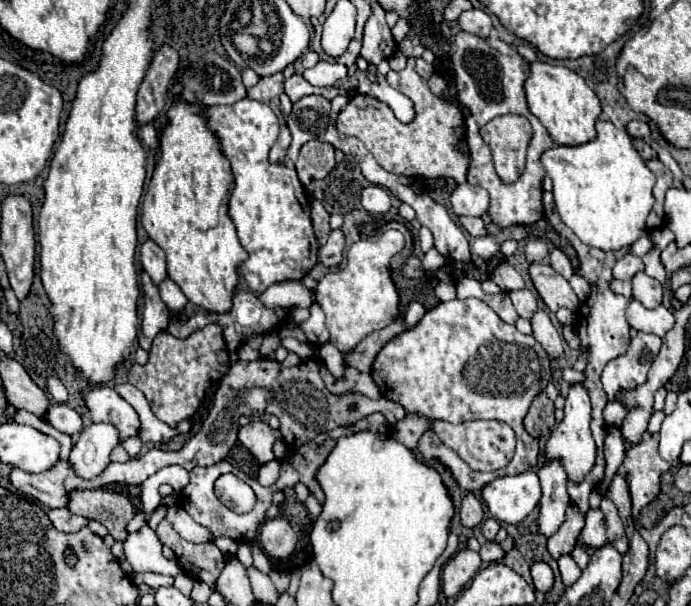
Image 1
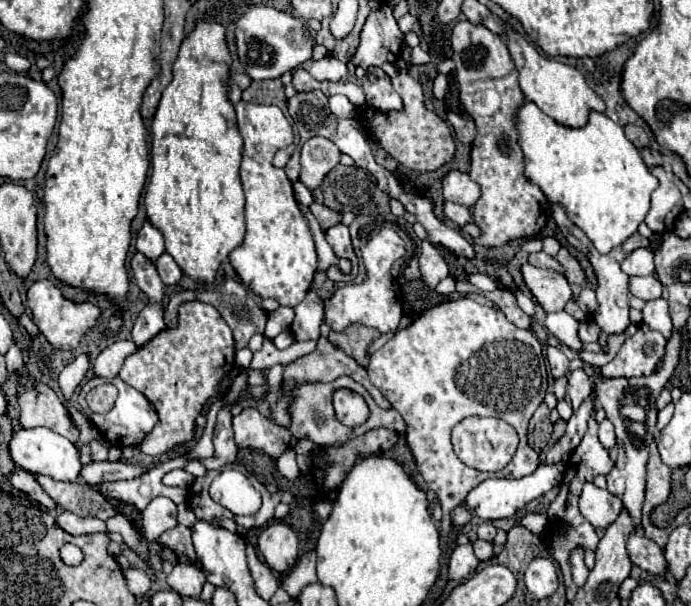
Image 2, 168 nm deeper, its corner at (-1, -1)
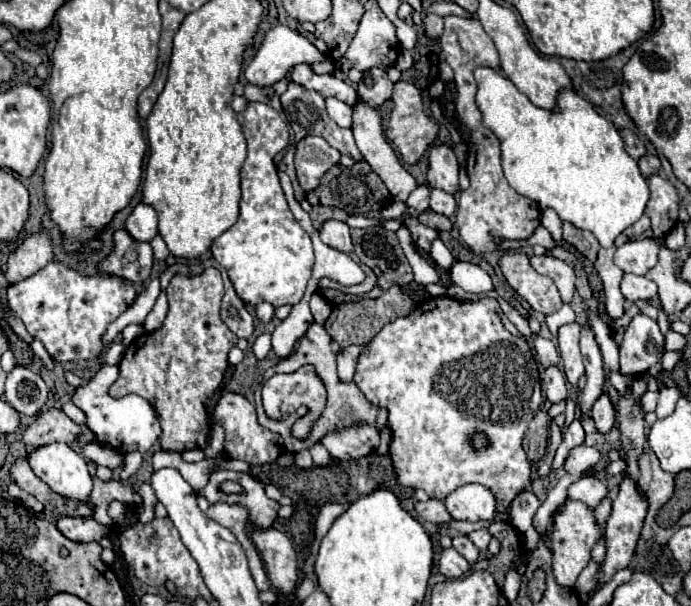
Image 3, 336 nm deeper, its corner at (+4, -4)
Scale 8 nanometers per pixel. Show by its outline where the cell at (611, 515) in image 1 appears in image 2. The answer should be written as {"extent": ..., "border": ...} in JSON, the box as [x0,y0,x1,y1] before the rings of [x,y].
{"extent":[627,533,667,575],"border":[[[631,533],[629,539],[627,539],[627,553],[629,553],[629,559],[637,567],[641,567],[649,573],[655,573],[655,575],[665,573],[667,563],[665,563],[663,549],[659,549],[651,539]]]}

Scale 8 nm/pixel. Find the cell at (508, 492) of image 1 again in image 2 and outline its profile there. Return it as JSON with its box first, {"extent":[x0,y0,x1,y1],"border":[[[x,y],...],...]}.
{"extent":[465,463,565,521],"border":[[[557,463],[557,465],[539,465],[531,475],[525,475],[521,479],[501,479],[501,477],[493,477],[483,481],[481,485],[477,485],[465,499],[465,505],[481,519],[485,521],[495,521],[495,519],[507,519],[513,517],[519,509],[523,509],[527,503],[531,503],[533,499],[545,495],[547,491],[551,491],[553,487],[557,487],[565,475],[565,463]]]}

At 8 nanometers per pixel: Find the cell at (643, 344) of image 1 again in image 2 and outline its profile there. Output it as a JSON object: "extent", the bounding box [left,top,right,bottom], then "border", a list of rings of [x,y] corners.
{"extent":[601,323,665,377],"border":[[[641,323],[637,333],[625,339],[617,357],[605,367],[601,367],[601,375],[603,377],[651,375],[657,361],[663,357],[663,349],[665,337]]]}

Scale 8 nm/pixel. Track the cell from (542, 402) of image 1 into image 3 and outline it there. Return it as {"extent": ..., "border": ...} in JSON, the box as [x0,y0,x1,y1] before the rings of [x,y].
{"extent":[524,410,548,462],"border":[[[540,410],[528,426],[528,432],[524,436],[524,450],[532,462],[540,462],[546,454],[546,446],[548,446],[548,412]]]}

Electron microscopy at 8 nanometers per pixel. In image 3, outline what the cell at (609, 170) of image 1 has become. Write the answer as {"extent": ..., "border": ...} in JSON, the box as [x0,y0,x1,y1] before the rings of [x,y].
{"extent":[474,66,650,248],"border":[[[478,66],[474,70],[474,78],[478,82],[476,104],[482,112],[484,126],[500,140],[502,168],[510,186],[518,194],[534,200],[540,208],[554,208],[564,222],[570,222],[580,230],[590,230],[604,248],[610,248],[616,236],[644,214],[650,198],[648,182],[642,178],[636,160],[624,150],[624,142],[614,124],[600,116],[594,106],[574,90],[560,90],[554,110],[546,110],[534,106],[506,76],[494,68]]]}

